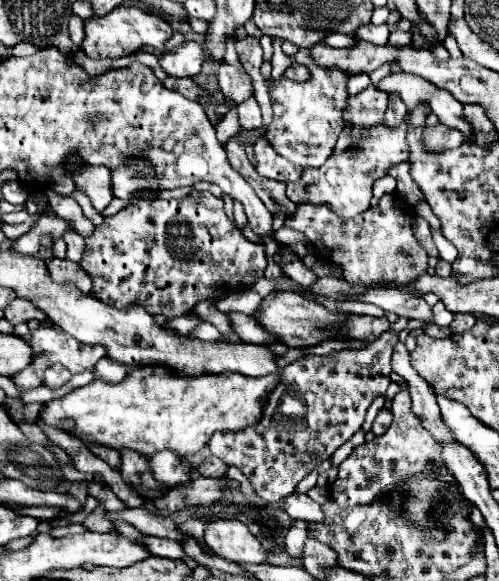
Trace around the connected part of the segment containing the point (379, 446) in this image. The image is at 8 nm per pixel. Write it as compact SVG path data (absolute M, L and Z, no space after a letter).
M408 389L400 391L392 399L392 415L394 415L394 421L382 437L376 437L372 443L364 443L356 447L352 455L342 461L338 479L328 489L330 499L338 503L342 509L352 509L356 505L370 505L374 499L386 497L386 493L390 493L400 481L404 481L406 475L422 473L424 465L428 463L434 463L440 467L438 479L452 483L454 487L450 491L458 491L458 483L454 475L446 469L442 461L442 445L434 441L434 437L422 427L420 419L410 411Z

